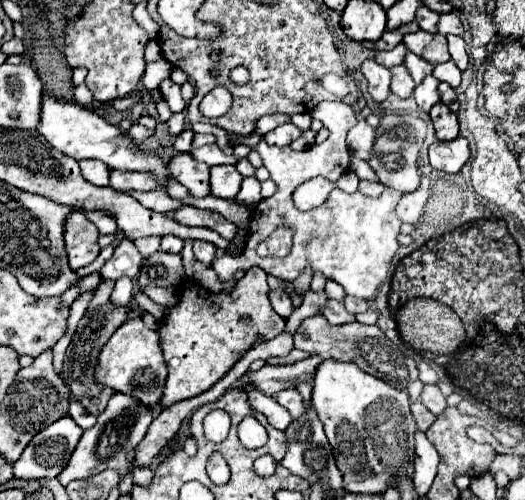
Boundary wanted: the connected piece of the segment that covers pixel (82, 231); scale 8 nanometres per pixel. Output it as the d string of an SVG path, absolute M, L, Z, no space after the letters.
M74 210L64 222L64 244L68 254L68 264L72 270L88 266L96 260L98 246L98 228L84 216L84 212Z

